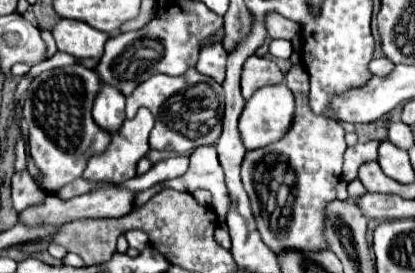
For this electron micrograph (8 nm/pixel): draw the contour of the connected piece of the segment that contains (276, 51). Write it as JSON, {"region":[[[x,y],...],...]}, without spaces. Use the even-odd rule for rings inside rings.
{"region":[[[274,39],[270,43],[270,53],[274,57],[280,57],[280,59],[288,59],[292,55],[292,43],[290,41],[284,41],[284,39]]]}

